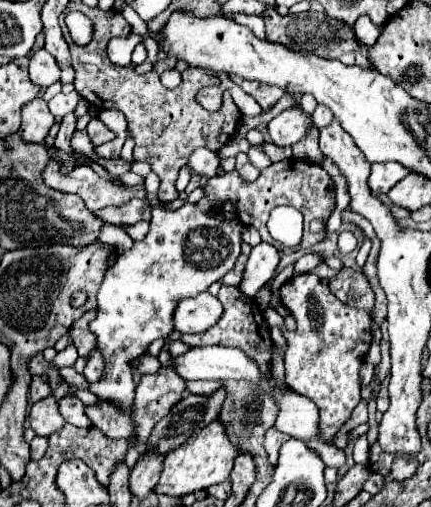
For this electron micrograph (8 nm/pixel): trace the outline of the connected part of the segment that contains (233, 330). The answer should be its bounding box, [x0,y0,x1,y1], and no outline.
[179,285,271,375]

